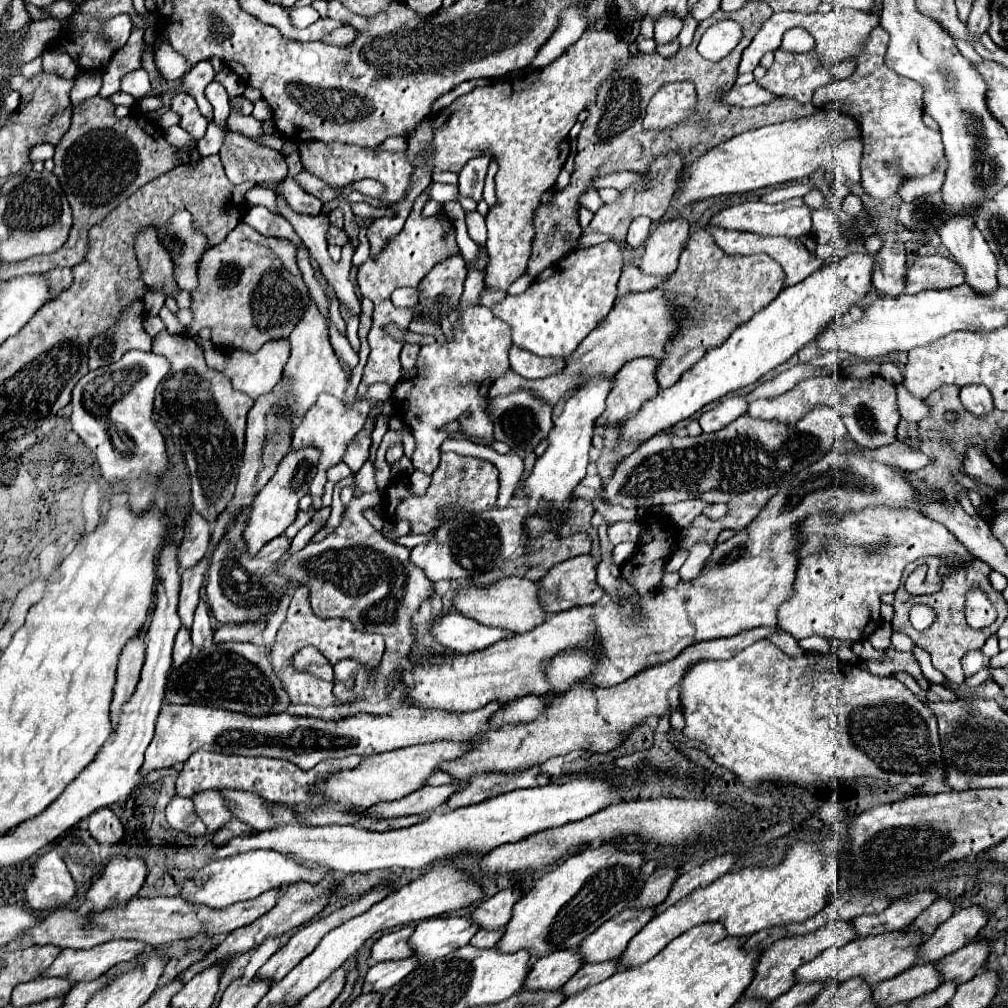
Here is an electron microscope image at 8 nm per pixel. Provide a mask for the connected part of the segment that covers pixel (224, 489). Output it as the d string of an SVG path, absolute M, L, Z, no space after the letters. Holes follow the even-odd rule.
M161 332L153 338L153 352L163 354L171 362L171 372L157 388L155 410L159 410L161 418L171 418L173 432L181 438L181 450L185 452L191 474L193 508L213 524L235 492L235 476L243 460L245 420L253 398L233 390L231 380L209 368L201 346L187 334L171 336L169 332ZM203 412L211 412L211 416L203 416Z

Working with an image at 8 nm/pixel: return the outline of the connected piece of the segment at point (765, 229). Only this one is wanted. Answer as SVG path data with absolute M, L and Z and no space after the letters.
M791 198L779 204L763 204L763 202L741 202L731 208L721 210L709 220L709 226L725 228L725 230L741 230L751 232L759 236L787 236L787 238L799 238L807 236L811 232L811 210L805 206L801 198Z

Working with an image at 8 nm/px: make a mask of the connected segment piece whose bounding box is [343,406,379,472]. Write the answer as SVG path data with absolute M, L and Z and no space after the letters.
M373 406L371 412L369 412L369 418L363 426L363 430L359 434L355 434L355 438L347 444L347 452L345 452L343 457L343 462L345 462L353 472L357 472L367 460L369 460L369 450L371 450L371 432L375 428L375 418L377 418L379 410Z

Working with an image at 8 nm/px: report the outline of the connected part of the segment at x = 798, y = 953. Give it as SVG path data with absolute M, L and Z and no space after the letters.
M835 920L835 922L829 922L825 924L823 928L817 928L815 932L809 932L809 934L803 934L803 936L787 936L787 938L781 938L777 940L771 948L767 948L763 954L761 954L761 960L757 964L757 970L755 970L755 978L753 982L749 984L749 988L745 990L745 996L747 998L763 998L767 1002L773 1002L775 998L779 998L781 994L785 994L795 982L795 970L799 966L803 966L805 962L813 960L817 954L821 954L825 948L829 946L845 946L847 942L855 940L857 934L855 930L851 928L851 922L845 922L845 920Z

